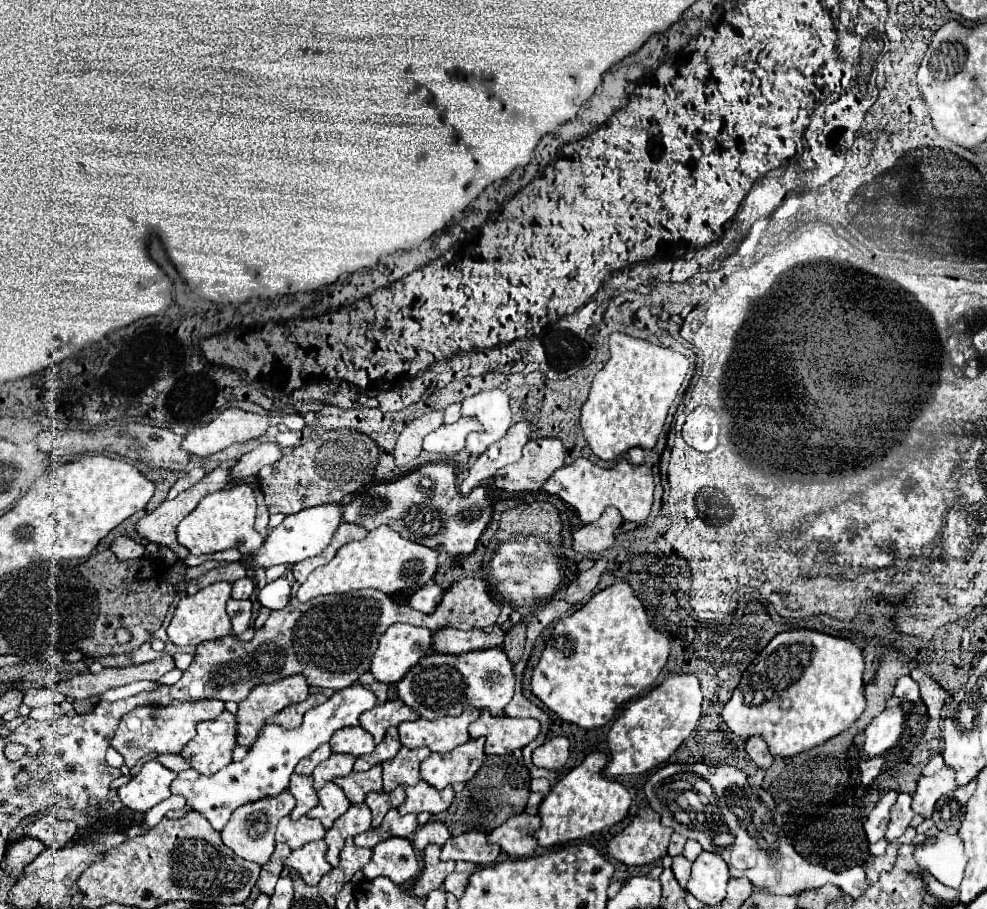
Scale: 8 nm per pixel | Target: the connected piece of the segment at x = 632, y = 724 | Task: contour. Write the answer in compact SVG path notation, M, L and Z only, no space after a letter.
M682 673L682 675L670 675L648 695L628 703L628 707L610 727L608 747L612 761L604 773L608 777L638 775L664 763L696 729L702 701L704 697L698 679L694 675Z

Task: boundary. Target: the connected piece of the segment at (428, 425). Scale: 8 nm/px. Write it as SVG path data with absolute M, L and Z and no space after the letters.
M444 411L426 413L422 417L410 421L402 429L402 433L396 441L396 447L394 447L394 463L398 469L406 469L406 465L420 455L424 435L428 435L430 431L434 431L442 425L442 413Z

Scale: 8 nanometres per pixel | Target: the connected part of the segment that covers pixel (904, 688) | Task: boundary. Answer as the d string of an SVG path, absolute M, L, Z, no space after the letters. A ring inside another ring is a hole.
M910 675L900 677L896 687L894 687L894 697L910 701L910 703L918 703L920 701L920 691L918 691L918 683L914 683L914 679Z

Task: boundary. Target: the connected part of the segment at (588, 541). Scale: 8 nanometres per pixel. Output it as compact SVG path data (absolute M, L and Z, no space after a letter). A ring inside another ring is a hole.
M608 507L602 517L572 535L572 549L576 553L602 553L614 543L614 533L622 525L622 515L618 509Z

